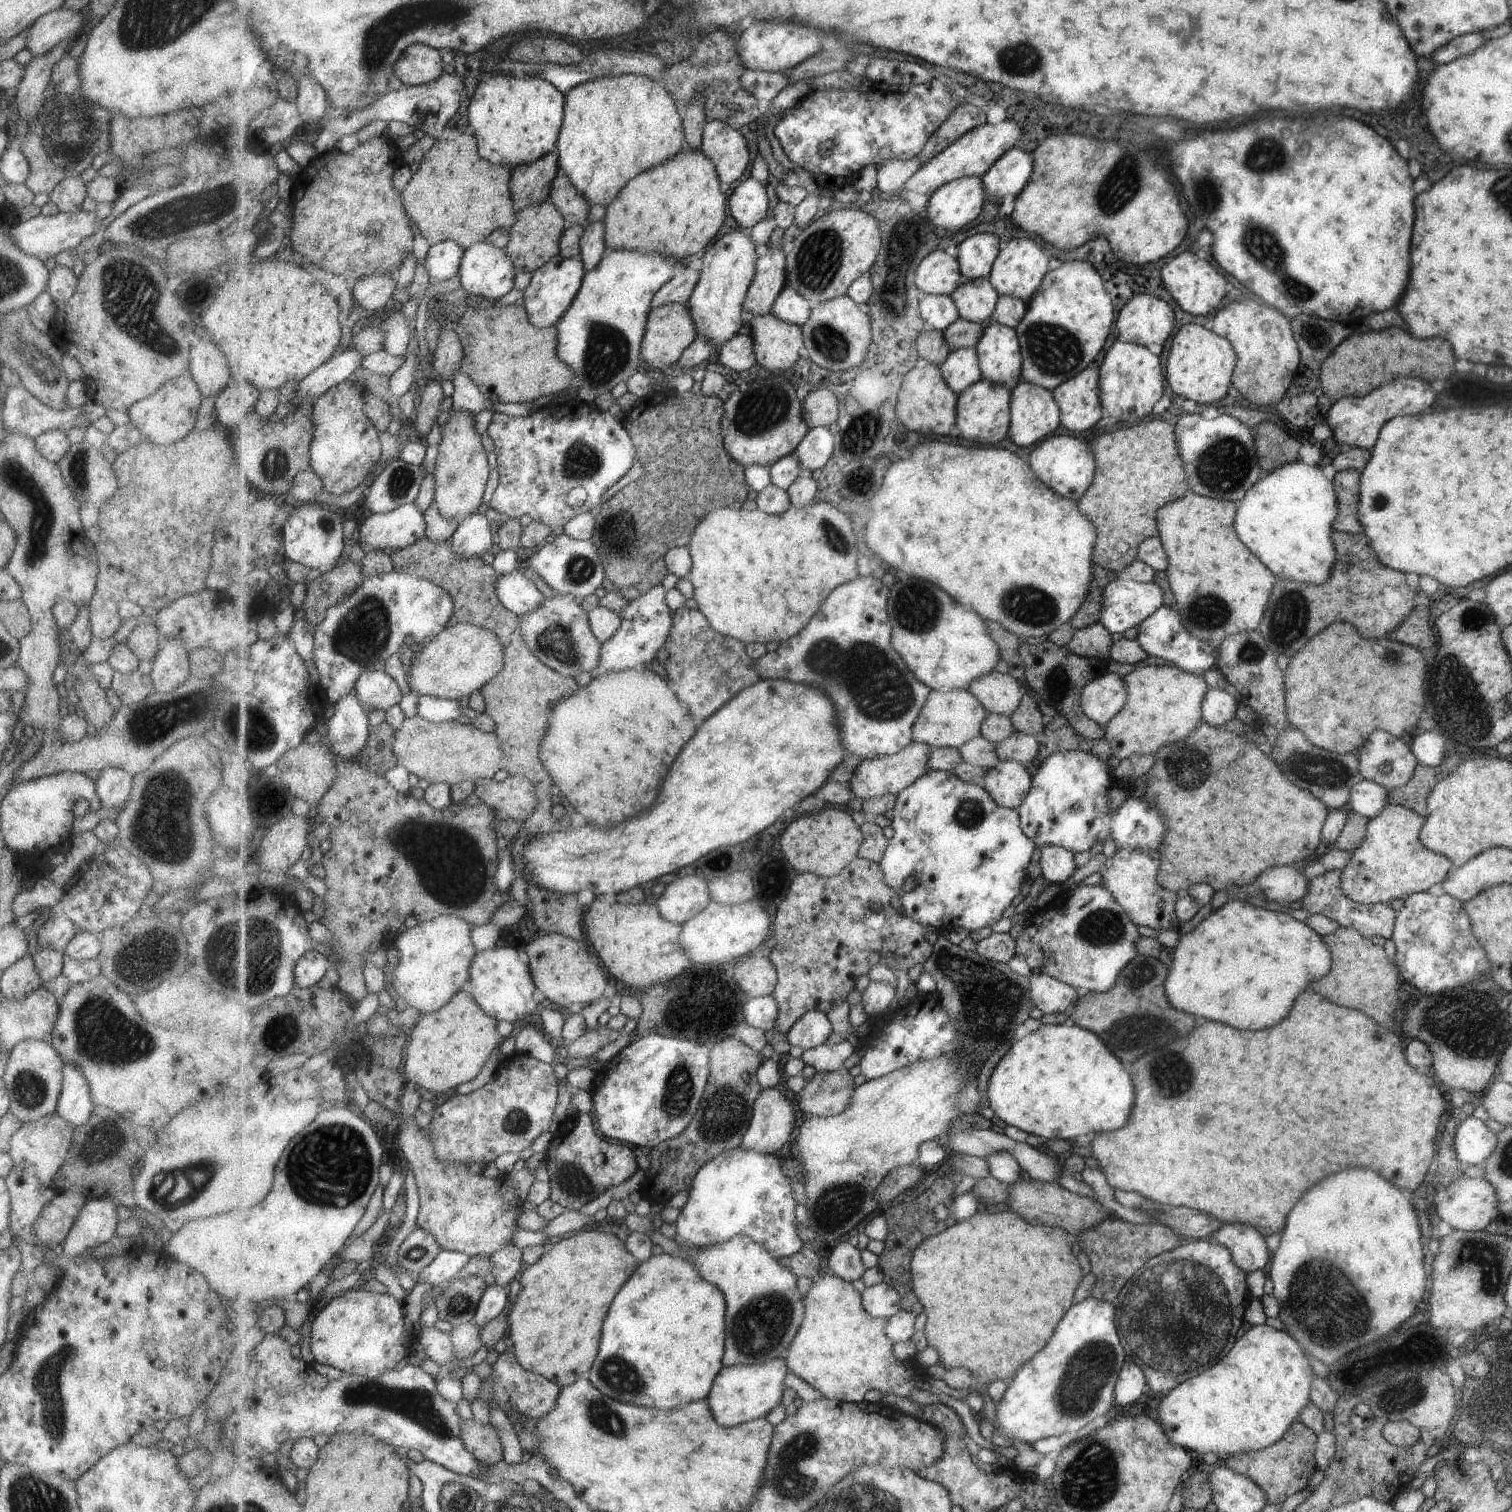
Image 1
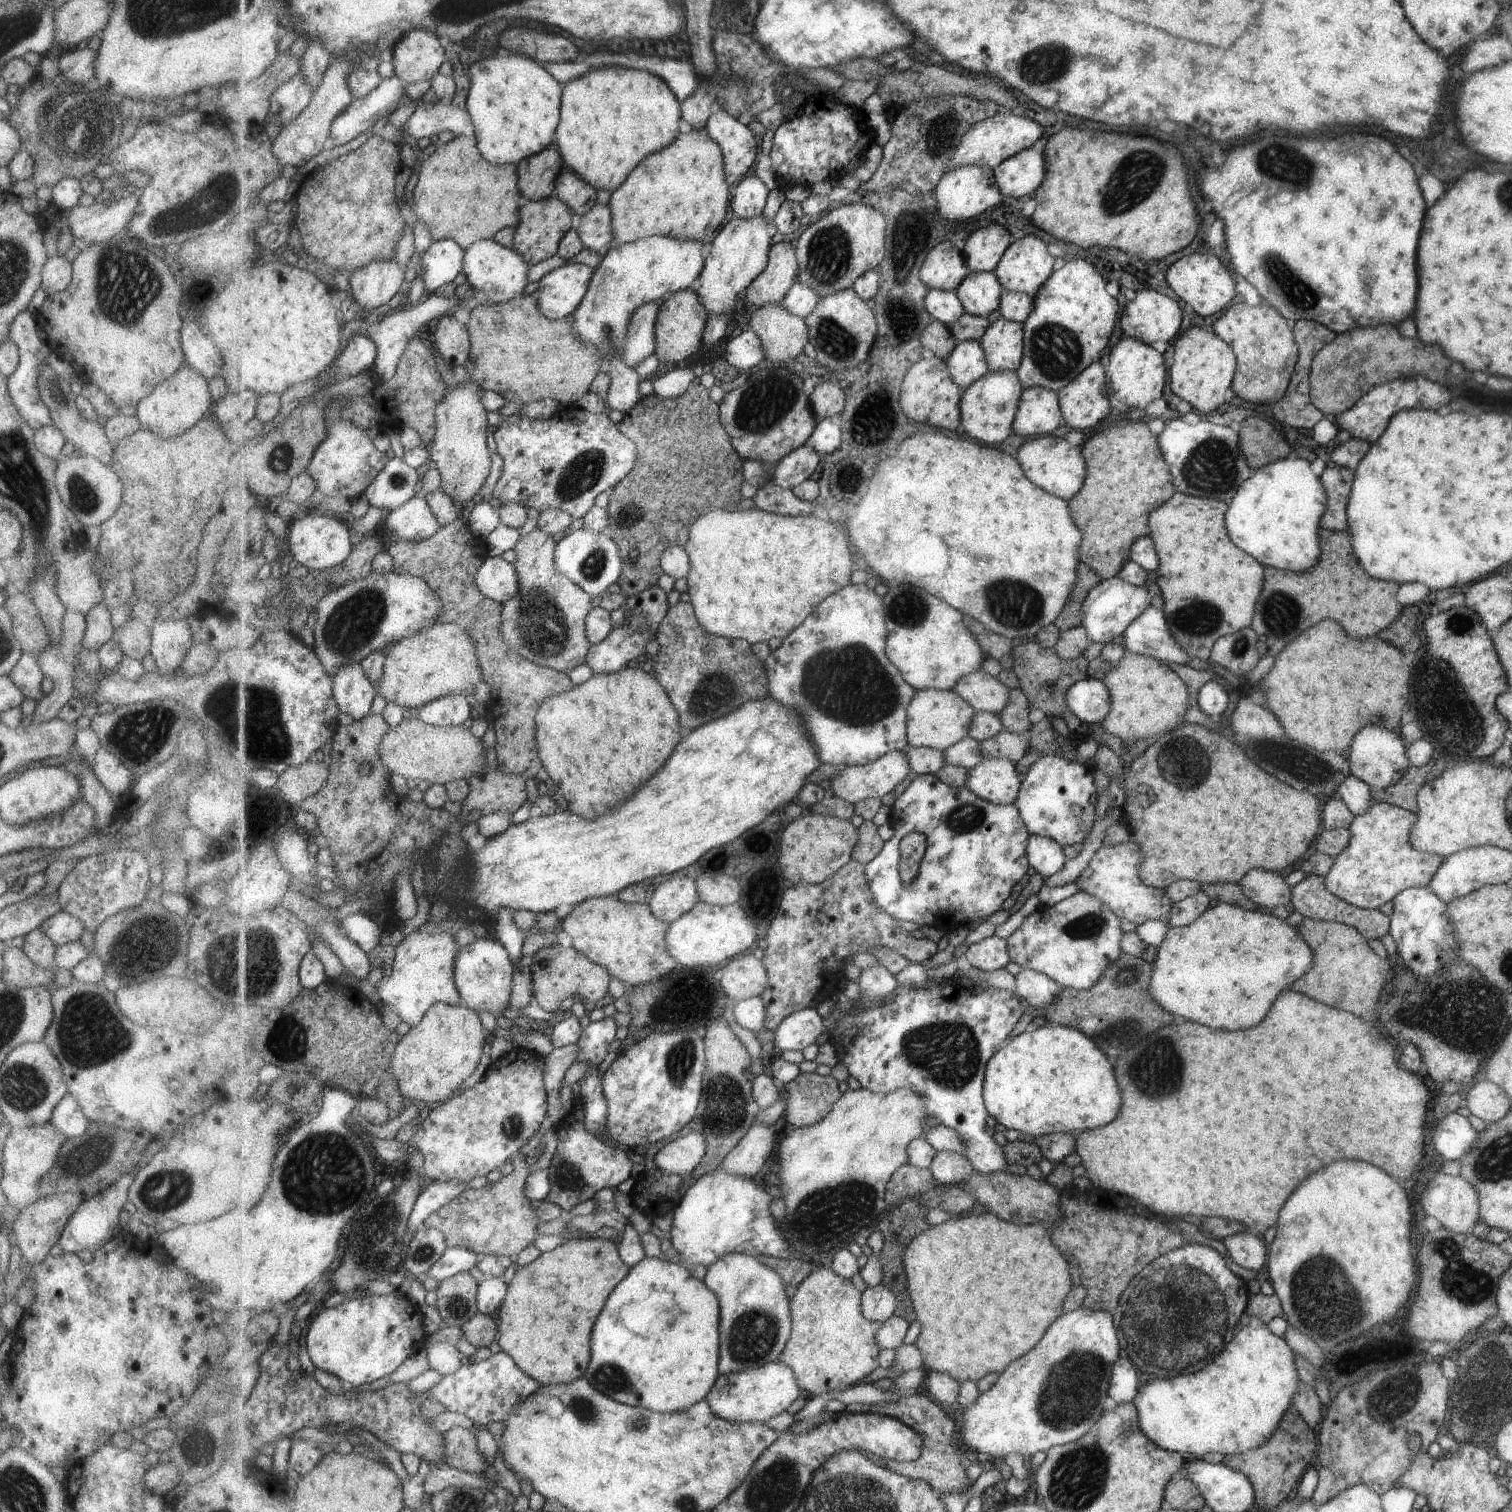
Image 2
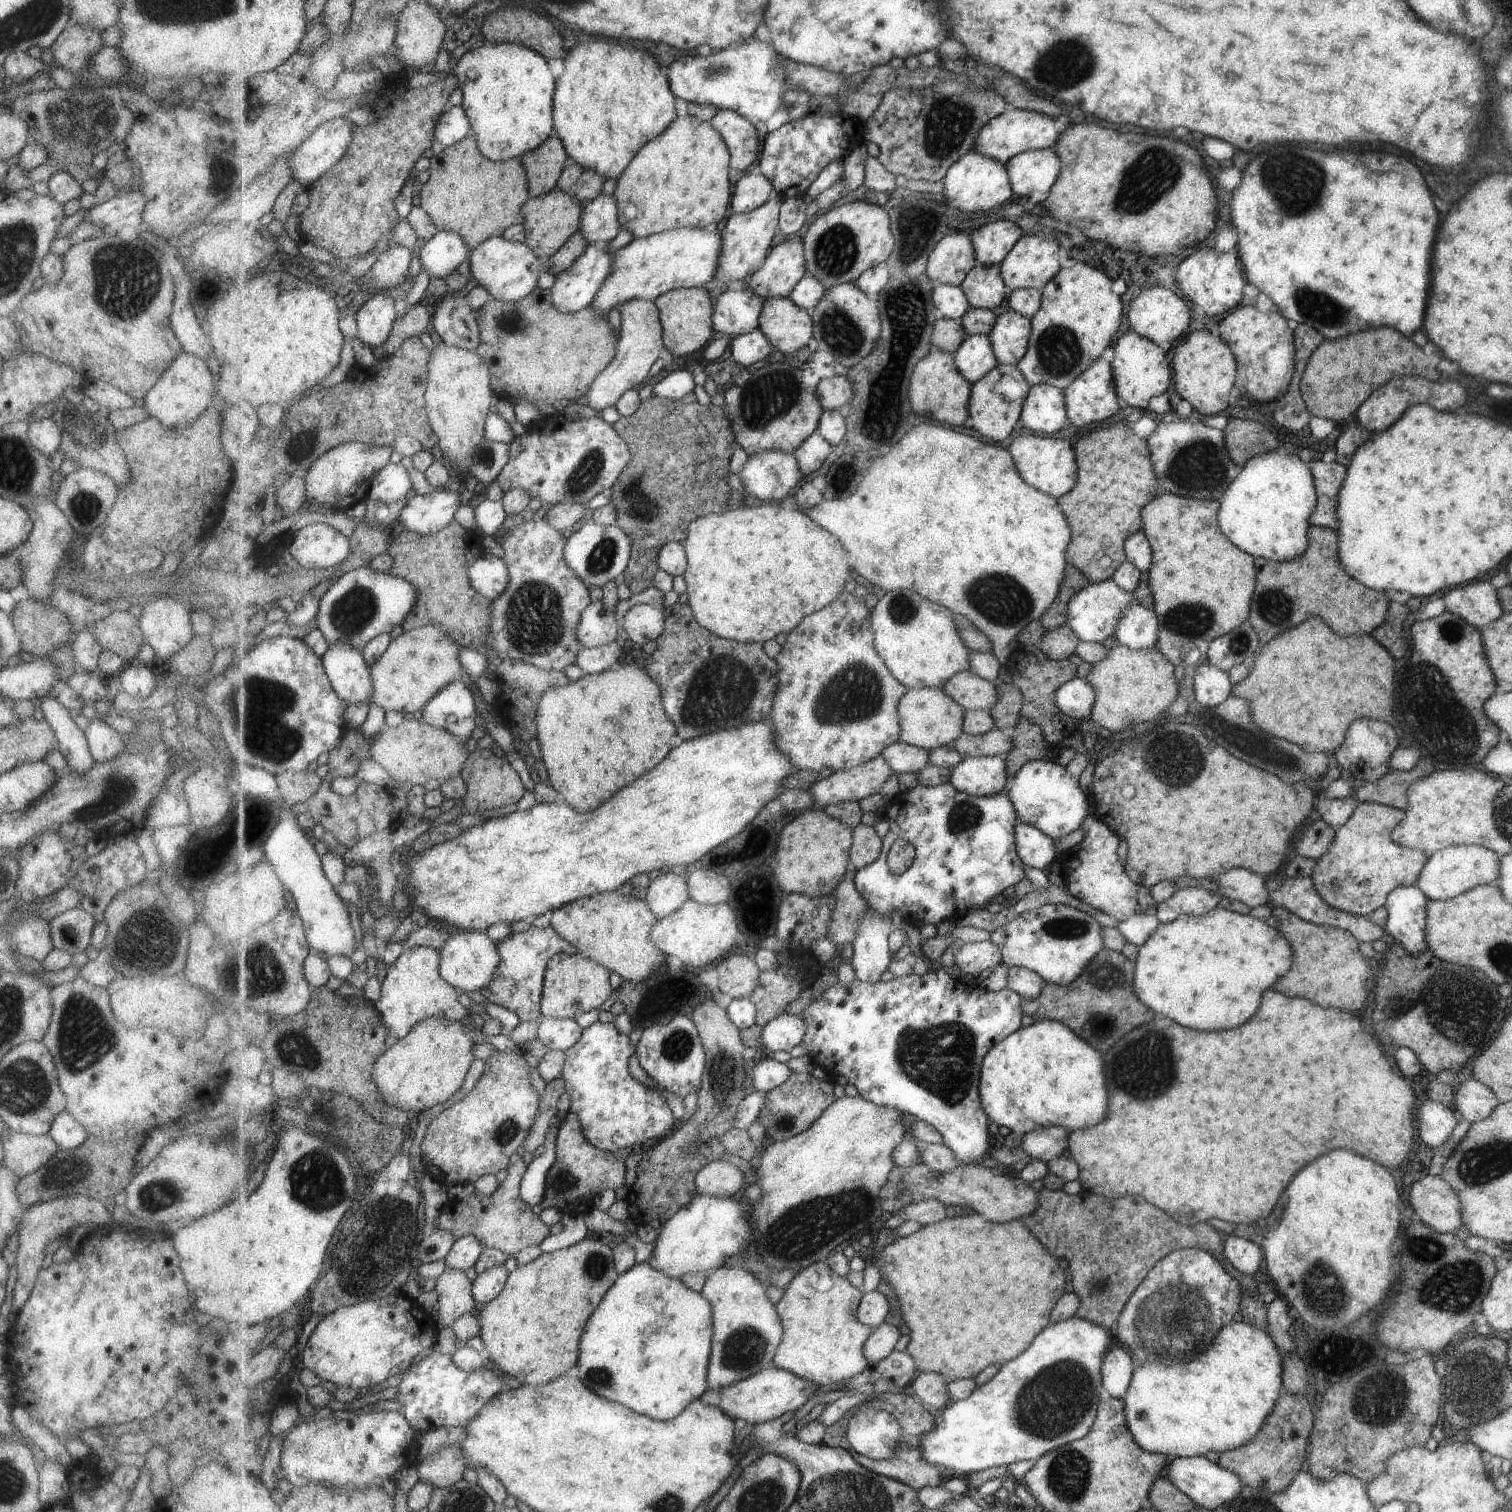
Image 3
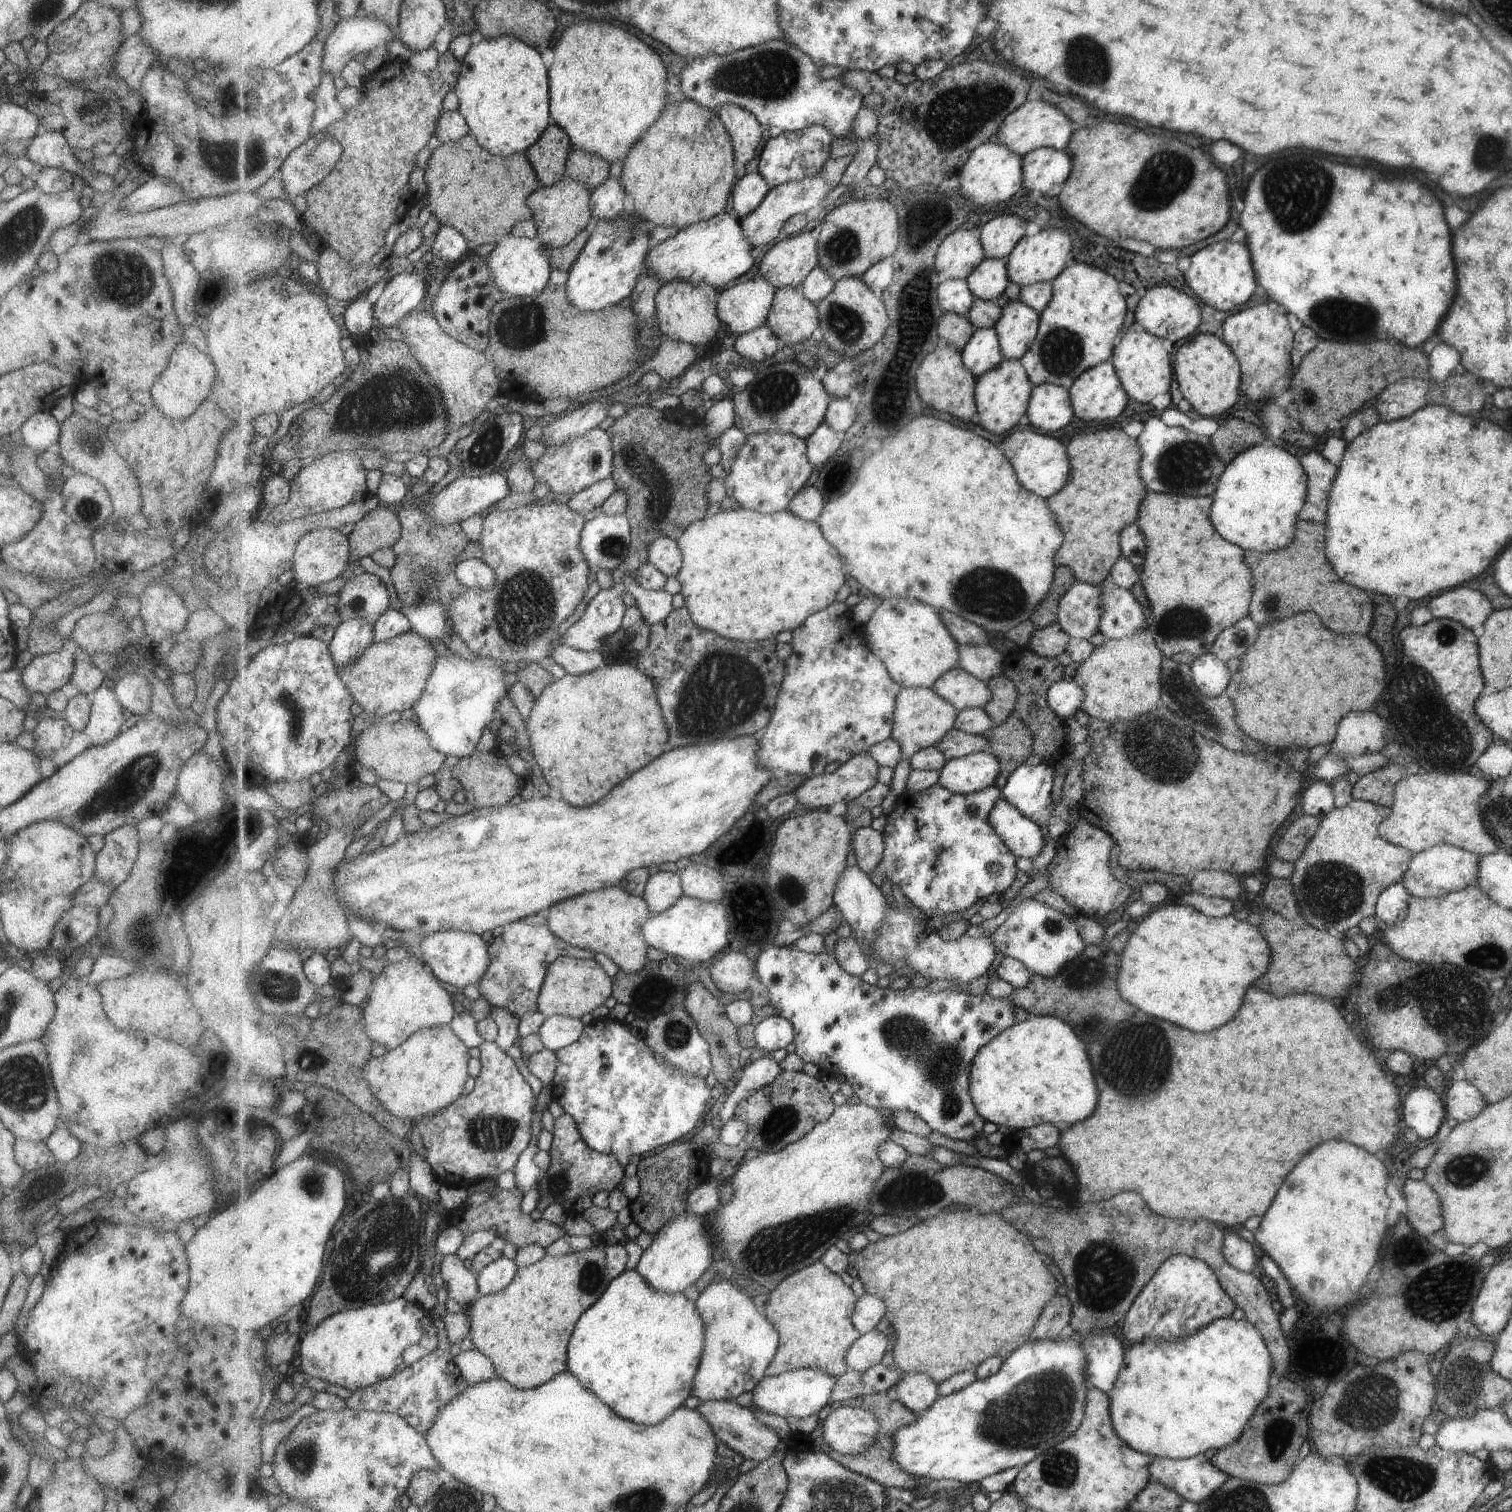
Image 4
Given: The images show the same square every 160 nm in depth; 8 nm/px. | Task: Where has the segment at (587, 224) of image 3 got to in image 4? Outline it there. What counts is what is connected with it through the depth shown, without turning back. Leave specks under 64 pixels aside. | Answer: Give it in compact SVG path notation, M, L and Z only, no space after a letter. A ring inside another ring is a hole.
M621 176L609 177L592 192L593 220L615 221L624 213L628 203Z

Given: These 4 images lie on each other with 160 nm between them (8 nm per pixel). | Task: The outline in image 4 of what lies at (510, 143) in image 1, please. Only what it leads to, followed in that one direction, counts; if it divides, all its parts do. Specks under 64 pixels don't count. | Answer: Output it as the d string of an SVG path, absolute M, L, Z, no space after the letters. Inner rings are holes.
M503 35L485 39L474 44L462 61L460 81L453 90L459 98L461 114L467 119L470 132L492 155L508 157L525 152L535 145L544 132L553 124L550 115L550 76L549 69L543 62L541 50L518 38Z

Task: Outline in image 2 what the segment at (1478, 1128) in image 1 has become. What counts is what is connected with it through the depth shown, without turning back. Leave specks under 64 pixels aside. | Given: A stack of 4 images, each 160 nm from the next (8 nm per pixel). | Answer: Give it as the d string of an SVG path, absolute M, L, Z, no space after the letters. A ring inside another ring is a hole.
M1449 1112L1445 1118L1434 1120L1433 1125L1433 1148L1447 1161L1459 1161L1471 1150L1473 1140L1479 1136L1465 1118L1453 1112Z

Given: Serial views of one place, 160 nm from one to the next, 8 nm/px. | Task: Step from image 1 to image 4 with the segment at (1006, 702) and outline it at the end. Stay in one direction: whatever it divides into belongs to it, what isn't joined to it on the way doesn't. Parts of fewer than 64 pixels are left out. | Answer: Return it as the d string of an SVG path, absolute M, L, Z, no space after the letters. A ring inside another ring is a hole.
M960 666L942 674L933 689L945 700L952 702L960 711L973 707L985 707L993 698L988 683L969 674Z

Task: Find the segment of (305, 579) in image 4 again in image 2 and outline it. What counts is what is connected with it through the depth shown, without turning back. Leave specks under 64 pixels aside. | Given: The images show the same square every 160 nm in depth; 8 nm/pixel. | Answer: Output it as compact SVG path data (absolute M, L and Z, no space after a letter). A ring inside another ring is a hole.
M304 512L296 517L295 522L288 526L287 544L296 561L311 569L322 572L341 565L352 554L350 526L335 520L331 515Z

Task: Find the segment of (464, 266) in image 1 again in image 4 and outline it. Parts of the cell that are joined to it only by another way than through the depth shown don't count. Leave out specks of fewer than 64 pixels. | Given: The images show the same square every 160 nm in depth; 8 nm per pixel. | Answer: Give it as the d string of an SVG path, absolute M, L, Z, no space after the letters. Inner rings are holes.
M507 235L495 244L486 261L499 290L512 294L513 297L536 297L541 294L549 284L553 270L551 251L539 237Z

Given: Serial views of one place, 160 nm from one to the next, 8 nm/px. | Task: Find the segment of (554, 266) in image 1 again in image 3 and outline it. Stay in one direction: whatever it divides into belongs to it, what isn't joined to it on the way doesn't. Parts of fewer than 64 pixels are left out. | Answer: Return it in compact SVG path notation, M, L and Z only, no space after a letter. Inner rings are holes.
M590 244L581 258L555 278L550 291L557 310L576 313L590 306L611 272L615 253L604 249L603 244Z

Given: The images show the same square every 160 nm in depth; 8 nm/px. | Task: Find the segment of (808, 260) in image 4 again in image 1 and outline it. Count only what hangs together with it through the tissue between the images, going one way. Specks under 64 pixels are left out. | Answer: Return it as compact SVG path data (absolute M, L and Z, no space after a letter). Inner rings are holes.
M779 248L762 250L757 259L757 272L749 287L744 310L748 315L768 315L787 282L787 255Z

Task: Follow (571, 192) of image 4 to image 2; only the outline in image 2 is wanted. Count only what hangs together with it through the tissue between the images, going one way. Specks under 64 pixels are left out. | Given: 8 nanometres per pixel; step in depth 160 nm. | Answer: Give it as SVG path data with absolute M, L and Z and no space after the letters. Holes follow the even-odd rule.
M556 194L544 200L529 201L520 208L521 222L516 228L517 232L512 248L521 252L525 261L531 266L553 258L558 254L565 234L568 234L573 228L573 214L573 208Z

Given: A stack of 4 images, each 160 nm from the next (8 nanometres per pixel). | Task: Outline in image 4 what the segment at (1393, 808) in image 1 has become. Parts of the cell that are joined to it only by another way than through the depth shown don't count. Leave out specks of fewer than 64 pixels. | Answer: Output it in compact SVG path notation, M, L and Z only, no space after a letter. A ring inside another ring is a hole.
M1351 799L1341 808L1333 807L1320 818L1317 830L1306 849L1294 864L1290 876L1291 886L1297 901L1300 916L1307 925L1317 930L1337 932L1354 932L1361 918L1375 913L1377 898L1393 883L1402 880L1413 858L1413 852L1405 847L1393 845L1378 834L1381 821L1389 816L1390 808L1373 804L1361 799Z

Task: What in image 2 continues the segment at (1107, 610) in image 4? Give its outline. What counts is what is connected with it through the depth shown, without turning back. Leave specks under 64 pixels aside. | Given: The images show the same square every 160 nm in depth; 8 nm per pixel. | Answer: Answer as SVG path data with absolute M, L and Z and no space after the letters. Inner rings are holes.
M1150 606L1122 633L1125 650L1158 661L1187 664L1192 658L1173 638L1164 611Z

